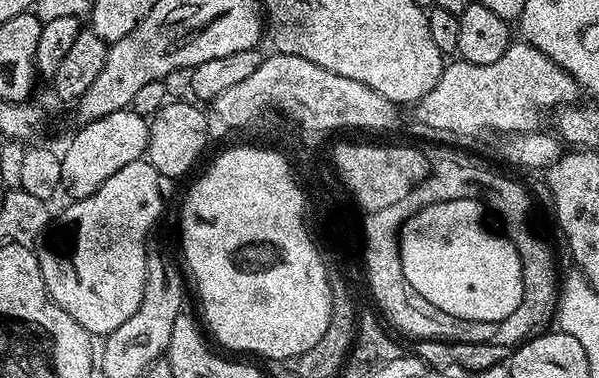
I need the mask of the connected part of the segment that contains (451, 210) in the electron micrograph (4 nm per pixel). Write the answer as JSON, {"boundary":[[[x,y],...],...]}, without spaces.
{"boundary":[[[450,200],[425,206],[404,220],[399,230],[399,257],[417,294],[453,314],[477,322],[499,323],[522,300],[522,262],[506,235],[494,236],[483,225],[484,205],[478,200]]]}

